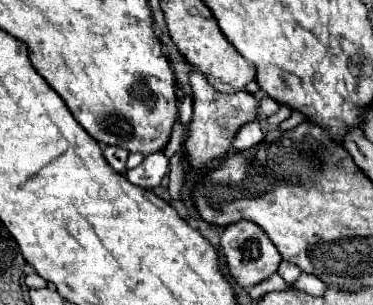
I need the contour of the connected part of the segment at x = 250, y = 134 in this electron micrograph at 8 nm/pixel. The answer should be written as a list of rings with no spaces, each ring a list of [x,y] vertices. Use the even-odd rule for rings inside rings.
[[[253,120],[253,122],[247,123],[247,126],[243,126],[237,136],[235,136],[235,142],[233,142],[233,148],[241,150],[241,148],[249,148],[249,146],[255,146],[259,144],[264,138],[259,122]]]

